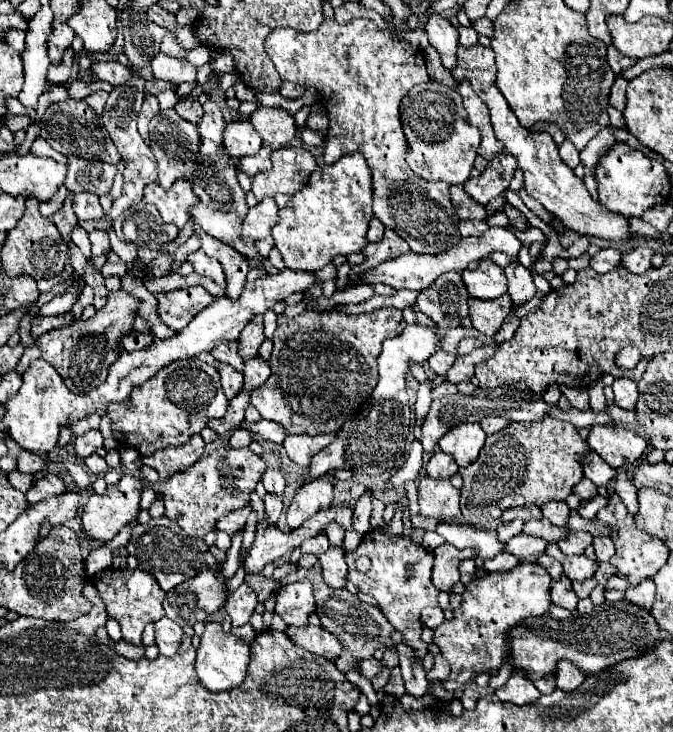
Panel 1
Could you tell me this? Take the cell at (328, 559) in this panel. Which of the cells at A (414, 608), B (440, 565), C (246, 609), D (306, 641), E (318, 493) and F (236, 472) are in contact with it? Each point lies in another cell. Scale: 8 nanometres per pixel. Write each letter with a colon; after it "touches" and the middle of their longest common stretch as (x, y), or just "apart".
A: touches (347, 566)
B: apart
C: apart
D: apart
E: apart
F: apart

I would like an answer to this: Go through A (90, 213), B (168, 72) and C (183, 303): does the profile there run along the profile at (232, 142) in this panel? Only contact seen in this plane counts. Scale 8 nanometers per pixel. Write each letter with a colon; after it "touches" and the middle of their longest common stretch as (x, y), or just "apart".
A: apart
B: apart
C: apart

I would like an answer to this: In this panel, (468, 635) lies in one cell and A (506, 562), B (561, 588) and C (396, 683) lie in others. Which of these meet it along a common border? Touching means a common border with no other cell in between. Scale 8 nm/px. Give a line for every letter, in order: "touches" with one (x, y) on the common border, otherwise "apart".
A: touches (502, 572)
B: touches (550, 593)
C: apart

